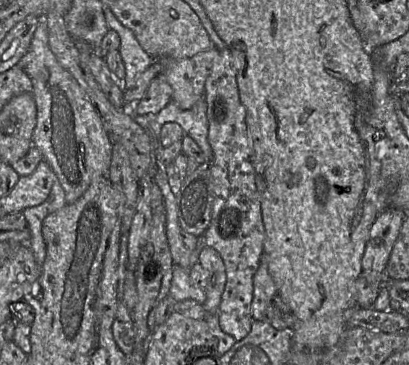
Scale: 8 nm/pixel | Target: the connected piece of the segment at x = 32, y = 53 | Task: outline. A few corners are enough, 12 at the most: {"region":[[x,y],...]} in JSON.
{"region":[[39,20],[19,66],[36,146],[66,203],[109,177],[112,144]]}

